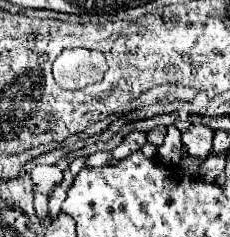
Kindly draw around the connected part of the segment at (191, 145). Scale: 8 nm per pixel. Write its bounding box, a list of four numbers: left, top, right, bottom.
[183,124,213,158]

